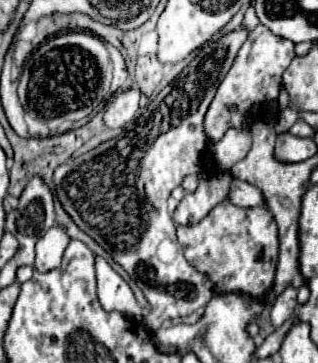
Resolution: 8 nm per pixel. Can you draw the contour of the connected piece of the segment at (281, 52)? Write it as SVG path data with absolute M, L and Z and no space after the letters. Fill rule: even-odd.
M259 24L255 30L251 30L207 110L207 116L205 116L207 140L217 142L225 134L227 128L241 126L241 118L249 118L249 108L253 104L265 106L271 100L277 100L279 88L281 88L281 74L291 64L293 56L295 56L295 50L293 50L291 40L275 36L263 24ZM231 106L237 106L237 112L231 112L229 110Z

